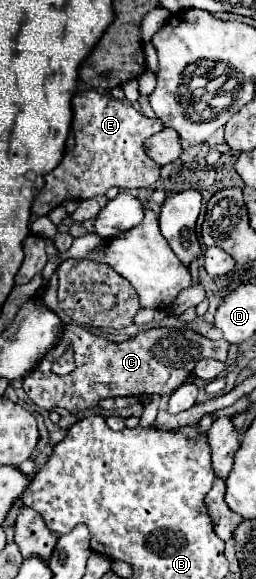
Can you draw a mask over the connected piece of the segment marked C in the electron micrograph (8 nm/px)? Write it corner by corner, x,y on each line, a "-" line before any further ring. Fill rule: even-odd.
64,324
62,326
62,334
60,340
54,348
50,348
40,362
22,378
22,390
26,392
26,396
40,408
44,410
54,410
54,408
66,408
68,412
80,412
92,406
98,406
98,400
102,398
110,398
110,396
122,396
122,398
132,398
132,396
152,396
152,394
172,394
194,370
194,366
200,360
206,358
214,358
220,362
226,362
228,356
228,348
230,344
226,340
208,340
206,336
190,330
190,328
150,328
150,330
142,330
136,336
132,336
126,342
108,342
106,338
100,338
92,332
88,332
82,326
74,326
74,324
-
72,344
74,346
74,356
76,356
76,370
70,372
68,376
56,376
50,372
52,362
66,350
66,346

